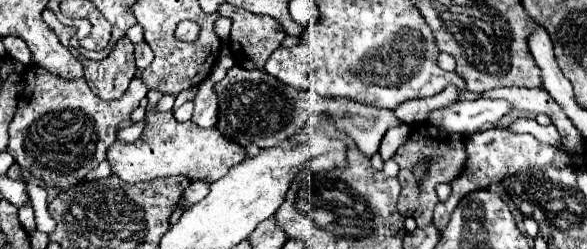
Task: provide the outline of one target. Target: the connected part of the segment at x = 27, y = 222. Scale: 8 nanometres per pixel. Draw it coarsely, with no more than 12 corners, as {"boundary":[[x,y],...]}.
{"boundary":[[30,205],[18,207],[18,221],[24,231],[34,229]]}

